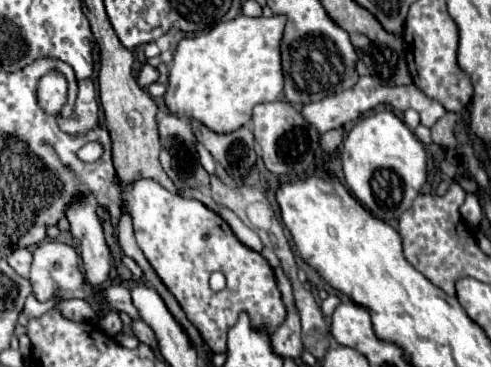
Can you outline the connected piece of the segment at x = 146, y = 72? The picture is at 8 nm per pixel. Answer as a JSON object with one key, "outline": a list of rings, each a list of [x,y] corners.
{"outline":[[[144,65],[140,71],[140,77],[138,77],[138,83],[142,87],[148,87],[154,81],[158,81],[158,69],[154,65]]]}

